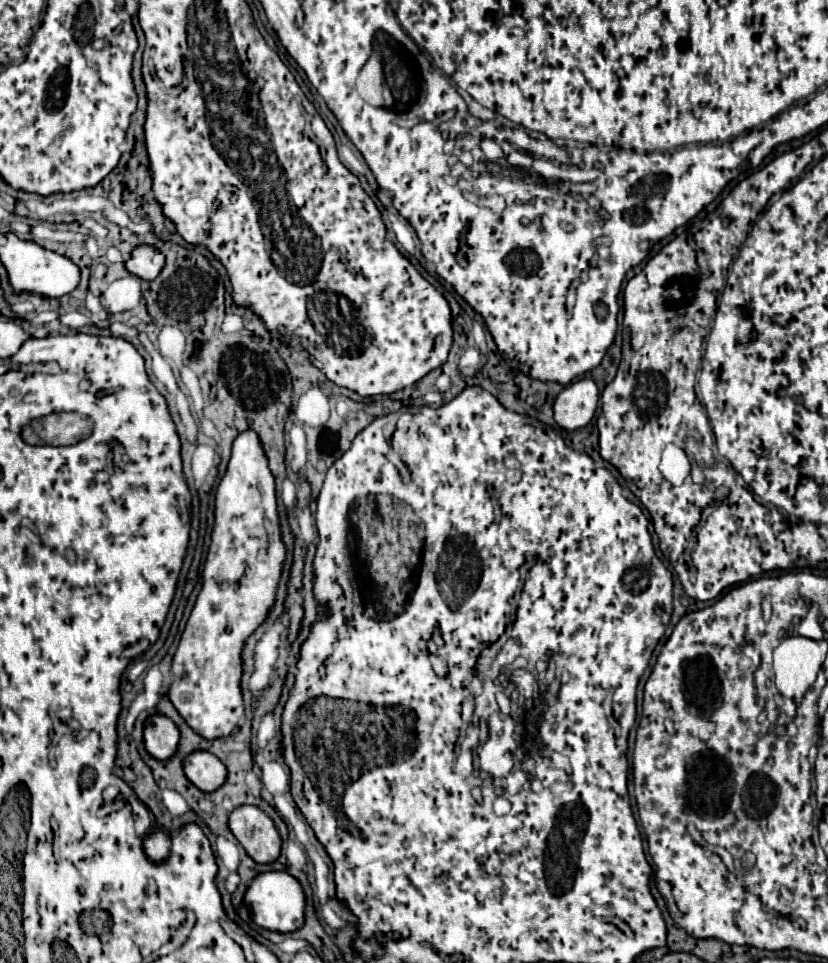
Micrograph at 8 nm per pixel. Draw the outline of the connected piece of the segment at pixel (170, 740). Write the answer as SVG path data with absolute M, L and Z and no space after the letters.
M153 716L145 726L145 748L157 760L169 760L177 752L179 728L167 716Z

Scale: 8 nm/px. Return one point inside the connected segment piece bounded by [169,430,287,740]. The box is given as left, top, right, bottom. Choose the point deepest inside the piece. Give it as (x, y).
(246, 557)

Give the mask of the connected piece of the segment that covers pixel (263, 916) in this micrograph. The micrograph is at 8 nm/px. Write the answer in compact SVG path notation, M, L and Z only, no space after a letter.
M263 872L255 876L247 888L245 904L251 908L253 920L275 932L295 932L305 924L305 892L297 878L287 872Z

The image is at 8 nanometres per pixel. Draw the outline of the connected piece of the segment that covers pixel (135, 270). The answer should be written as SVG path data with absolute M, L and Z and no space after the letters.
M141 244L133 248L131 258L125 262L125 268L131 274L139 276L141 280L155 280L163 266L165 266L163 252L159 252L159 248L151 244Z

